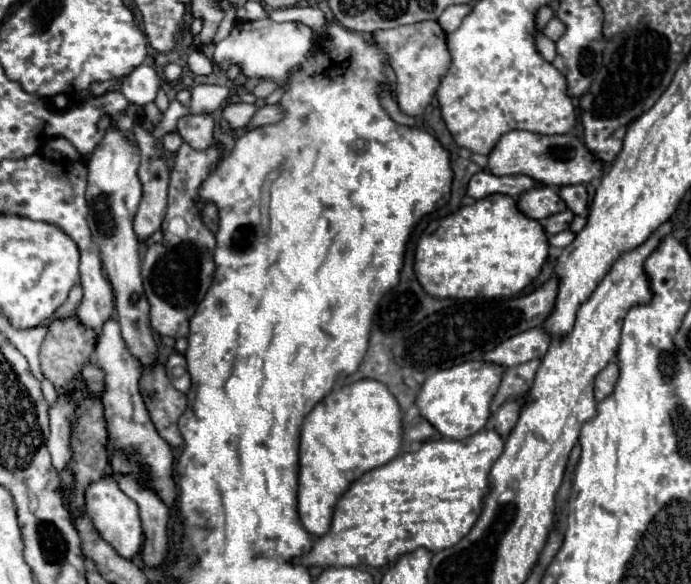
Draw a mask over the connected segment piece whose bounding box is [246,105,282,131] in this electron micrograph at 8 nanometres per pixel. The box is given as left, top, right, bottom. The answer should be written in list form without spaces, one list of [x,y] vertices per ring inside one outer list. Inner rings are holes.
[[[264,105],[264,107],[260,107],[260,109],[254,113],[254,117],[248,121],[246,131],[256,129],[256,127],[262,127],[262,125],[276,123],[276,121],[280,121],[280,119],[282,119],[282,111],[280,111],[278,105]]]

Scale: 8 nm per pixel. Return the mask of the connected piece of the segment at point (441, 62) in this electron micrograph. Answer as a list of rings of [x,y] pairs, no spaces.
[[[420,21],[418,25],[400,25],[398,29],[386,29],[372,33],[376,43],[386,51],[388,61],[398,79],[398,107],[406,115],[422,115],[432,101],[442,77],[450,69],[450,51],[446,47],[446,33],[438,21]]]

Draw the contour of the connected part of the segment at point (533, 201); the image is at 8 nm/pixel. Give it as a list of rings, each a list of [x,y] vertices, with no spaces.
[[[534,185],[532,189],[524,191],[518,199],[516,199],[516,207],[530,219],[542,221],[554,213],[560,213],[566,209],[564,201],[558,197],[554,187],[546,187],[546,185]]]

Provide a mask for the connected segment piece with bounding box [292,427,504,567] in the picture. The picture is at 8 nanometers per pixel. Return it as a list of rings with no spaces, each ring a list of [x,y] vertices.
[[[486,427],[464,441],[430,439],[424,441],[416,453],[400,453],[390,463],[364,473],[350,485],[336,503],[330,531],[314,541],[310,553],[292,559],[292,563],[304,567],[388,567],[402,553],[410,553],[418,547],[438,553],[456,545],[474,527],[474,521],[482,511],[482,497],[488,493],[488,475],[502,451],[504,439],[498,437],[492,427]]]

